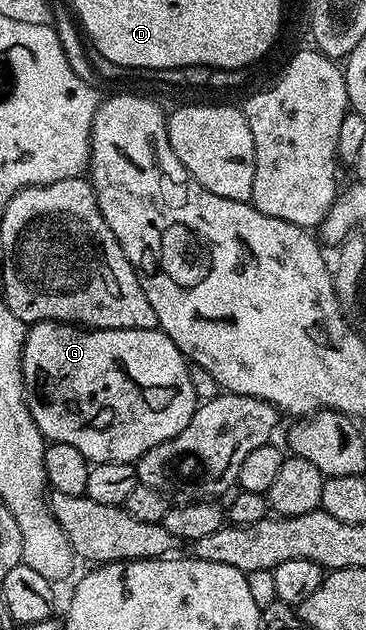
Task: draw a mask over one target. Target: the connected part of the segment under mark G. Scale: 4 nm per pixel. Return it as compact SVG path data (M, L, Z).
M41 320L38 324L29 325L26 341L22 347L22 382L26 394L26 405L42 431L50 442L68 442L68 446L76 446L84 458L94 464L104 462L124 462L134 464L144 453L152 450L152 446L160 446L160 442L168 442L168 438L176 438L184 426L192 418L196 407L192 382L188 378L190 364L182 351L168 338L168 334L158 328L148 330L108 330L107 328L84 328L77 324L61 324L58 320Z

